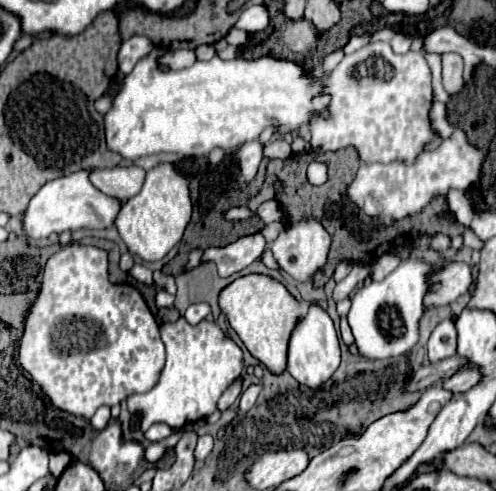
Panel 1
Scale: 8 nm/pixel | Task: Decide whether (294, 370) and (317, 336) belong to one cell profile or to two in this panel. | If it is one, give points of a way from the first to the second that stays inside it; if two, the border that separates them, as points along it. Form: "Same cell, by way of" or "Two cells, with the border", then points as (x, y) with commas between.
Same cell, by way of (296, 351)

